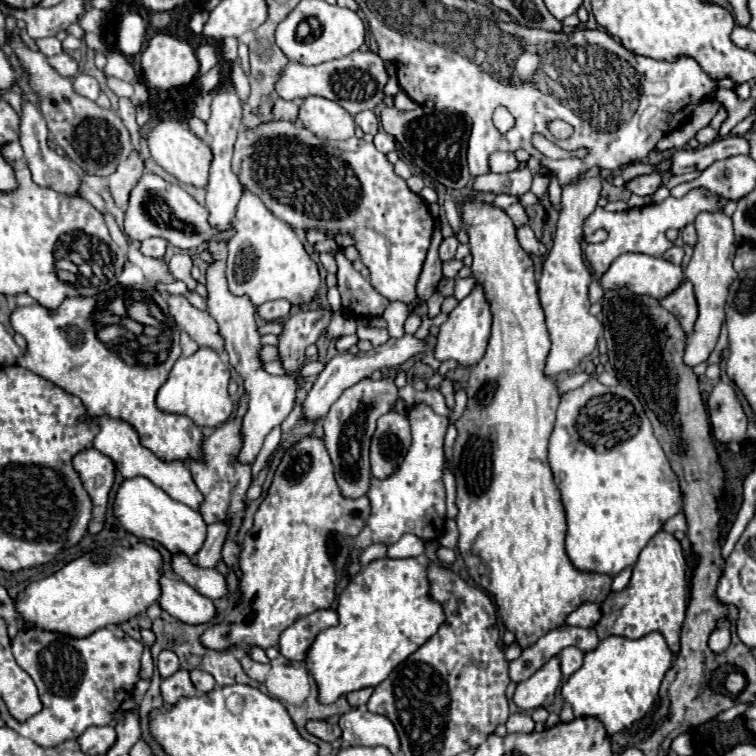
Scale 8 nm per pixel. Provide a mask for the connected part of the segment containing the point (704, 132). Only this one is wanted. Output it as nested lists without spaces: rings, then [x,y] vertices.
[[[706,125],[696,133],[696,139],[698,139],[700,145],[710,145],[716,137],[718,137],[718,131],[712,125]]]

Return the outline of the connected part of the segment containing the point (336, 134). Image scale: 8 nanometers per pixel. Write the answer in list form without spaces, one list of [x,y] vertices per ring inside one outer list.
[[[306,97],[300,105],[298,119],[320,139],[348,139],[354,137],[352,115],[334,101],[324,97]]]

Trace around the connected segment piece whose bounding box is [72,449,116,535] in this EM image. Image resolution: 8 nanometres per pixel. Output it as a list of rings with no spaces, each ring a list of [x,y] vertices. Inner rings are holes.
[[[86,449],[72,459],[74,469],[80,473],[82,483],[94,503],[94,519],[90,523],[90,533],[96,535],[104,527],[104,513],[108,493],[114,485],[114,463],[110,457],[104,457],[98,449]]]

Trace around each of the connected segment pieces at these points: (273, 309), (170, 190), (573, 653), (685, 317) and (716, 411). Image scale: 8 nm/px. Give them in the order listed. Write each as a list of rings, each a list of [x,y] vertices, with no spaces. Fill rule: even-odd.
[[[280,299],[280,301],[268,301],[264,305],[258,307],[258,315],[262,321],[280,321],[280,319],[286,319],[288,313],[290,313],[290,303]]]
[[[146,171],[130,193],[126,219],[124,219],[124,231],[132,241],[134,239],[144,241],[148,237],[162,237],[182,251],[194,251],[202,245],[208,245],[212,237],[220,237],[220,241],[226,243],[232,239],[232,233],[236,233],[234,227],[226,231],[212,229],[212,225],[208,225],[208,209],[204,209],[204,205],[200,205],[192,195],[188,195],[178,183],[168,183],[166,179],[162,179],[160,175],[152,171]]]
[[[568,647],[568,649],[560,651],[560,665],[562,665],[564,679],[568,679],[574,671],[580,669],[582,657],[584,657],[584,653],[580,649],[576,649],[576,647]]]
[[[684,281],[684,285],[680,285],[680,289],[674,289],[668,297],[662,297],[660,305],[664,305],[670,313],[674,313],[678,317],[678,321],[682,323],[682,329],[686,333],[692,333],[694,321],[698,317],[698,307],[696,307],[696,299],[694,299],[690,281]]]
[[[718,383],[710,397],[708,397],[708,411],[710,411],[710,423],[712,433],[720,443],[746,441],[746,415],[738,401],[736,389],[728,383]]]

